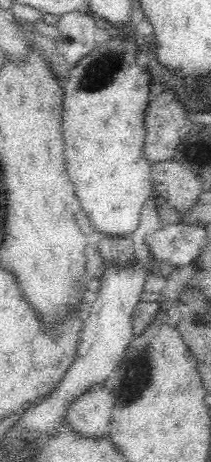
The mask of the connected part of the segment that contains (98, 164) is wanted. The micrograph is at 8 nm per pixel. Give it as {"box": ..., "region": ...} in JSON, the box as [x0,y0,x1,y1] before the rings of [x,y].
{"box":[63,31,155,237],"region":[[[125,31],[101,45],[68,71],[64,88],[63,121],[64,156],[67,173],[75,185],[81,209],[87,213],[93,231],[99,236],[121,237],[133,235],[140,227],[140,216],[146,202],[155,197],[151,177],[151,164],[143,157],[145,126],[143,117],[149,105],[150,79],[147,66],[137,66],[140,41],[133,33]]]}

